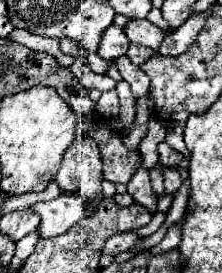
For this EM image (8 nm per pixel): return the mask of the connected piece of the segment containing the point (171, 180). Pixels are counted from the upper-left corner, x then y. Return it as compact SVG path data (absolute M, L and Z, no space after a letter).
M162 167L162 175L164 175L164 185L166 185L168 193L174 193L182 185L178 171L174 171L172 167Z

